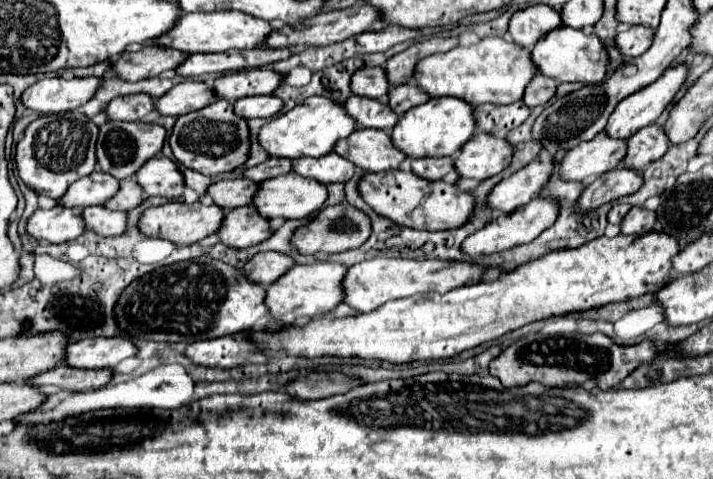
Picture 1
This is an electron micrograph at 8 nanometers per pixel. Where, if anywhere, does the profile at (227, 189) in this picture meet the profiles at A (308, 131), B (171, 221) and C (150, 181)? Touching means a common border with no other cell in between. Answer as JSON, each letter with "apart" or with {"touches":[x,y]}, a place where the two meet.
{"A":"apart","B":{"touches":[220,207]},"C":"apart"}

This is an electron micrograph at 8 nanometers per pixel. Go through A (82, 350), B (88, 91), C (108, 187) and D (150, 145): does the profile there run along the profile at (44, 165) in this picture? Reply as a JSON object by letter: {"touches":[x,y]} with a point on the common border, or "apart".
{"A":"apart","B":{"touches":[59,112]},"C":{"touches":[75,181]},"D":{"touches":[96,149]}}

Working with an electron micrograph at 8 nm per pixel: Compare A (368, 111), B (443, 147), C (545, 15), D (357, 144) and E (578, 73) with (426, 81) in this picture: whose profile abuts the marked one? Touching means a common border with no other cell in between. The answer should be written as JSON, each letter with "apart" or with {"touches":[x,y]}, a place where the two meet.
{"A":"apart","B":{"touches":[453,96]},"C":{"touches":[520,44]},"D":"apart","E":{"touches":[533,61]}}

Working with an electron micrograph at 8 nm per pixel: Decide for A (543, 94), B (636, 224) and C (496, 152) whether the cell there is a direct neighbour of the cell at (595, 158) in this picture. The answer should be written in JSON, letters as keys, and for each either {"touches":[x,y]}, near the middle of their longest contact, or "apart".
{"A":"apart","B":"apart","C":"apart"}

